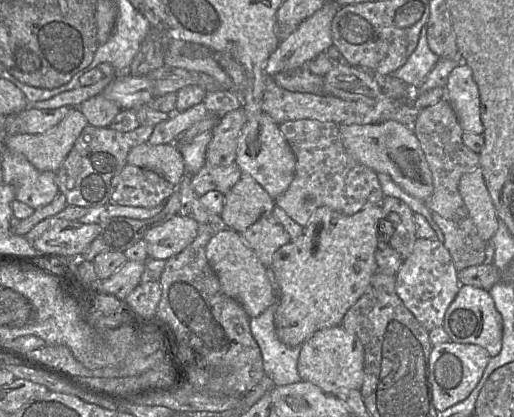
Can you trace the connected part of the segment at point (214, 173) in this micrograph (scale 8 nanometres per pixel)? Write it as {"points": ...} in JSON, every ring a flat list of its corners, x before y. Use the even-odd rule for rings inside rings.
{"points":[[236,162,228,166,205,164,192,177,192,187,199,198,209,191,219,191,225,196,242,175,243,173]]}

